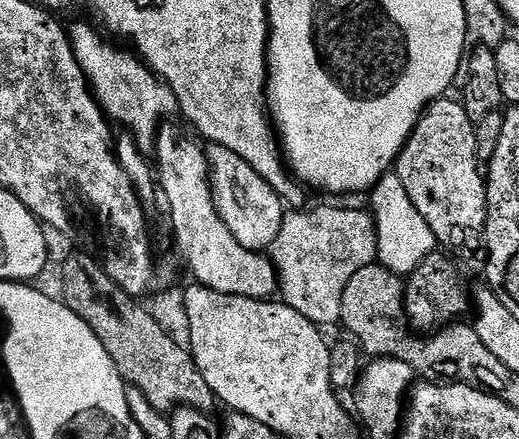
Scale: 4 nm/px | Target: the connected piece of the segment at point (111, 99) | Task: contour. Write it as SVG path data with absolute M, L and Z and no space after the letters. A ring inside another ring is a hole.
M78 26L69 31L69 36L74 56L86 74L87 83L98 105L102 107L102 113L111 123L119 122L139 150L153 151L164 120L173 119L170 117L179 113L176 96L166 87L165 82L155 77L141 58L117 50L112 43L105 42L92 27Z

